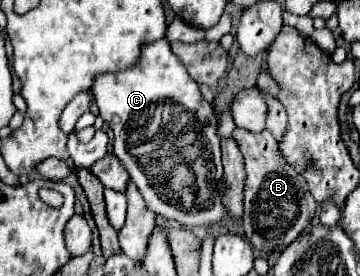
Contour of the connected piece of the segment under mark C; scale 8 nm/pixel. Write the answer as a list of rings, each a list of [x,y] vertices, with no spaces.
[[[166,39],[142,43],[142,53],[132,67],[116,73],[96,75],[90,93],[100,107],[102,119],[114,133],[114,155],[126,167],[150,209],[186,227],[212,227],[226,217],[226,209],[222,205],[222,191],[226,187],[222,187],[220,139],[216,135],[218,119],[212,105],[204,101],[200,87],[194,83],[194,79],[190,79],[186,67],[172,53]]]

